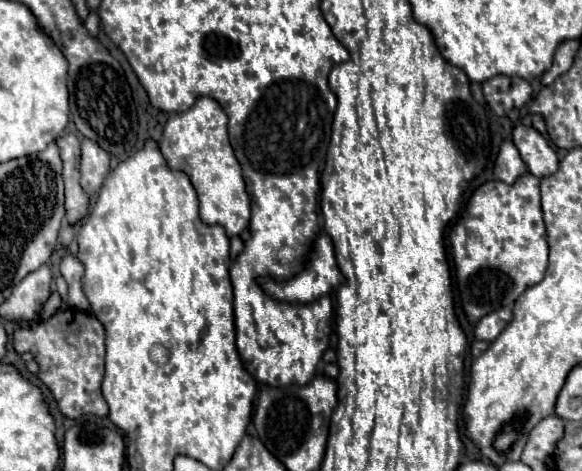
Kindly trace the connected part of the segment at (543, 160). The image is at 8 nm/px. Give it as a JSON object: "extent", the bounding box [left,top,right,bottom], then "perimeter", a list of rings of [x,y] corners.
{"extent":[513,126,559,178],"perimeter":[[[517,126],[513,130],[513,144],[521,152],[529,172],[537,178],[549,176],[559,168],[559,158],[549,146],[549,142],[535,130],[527,126]]]}

